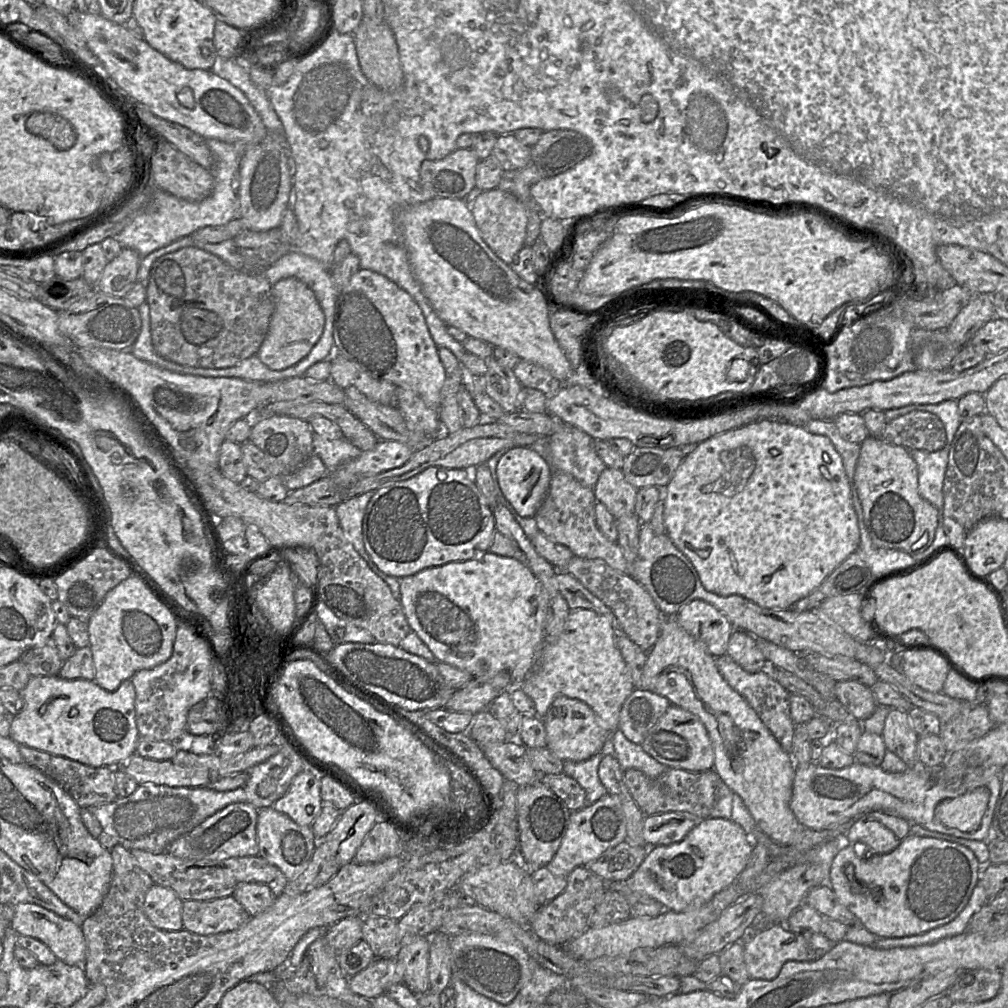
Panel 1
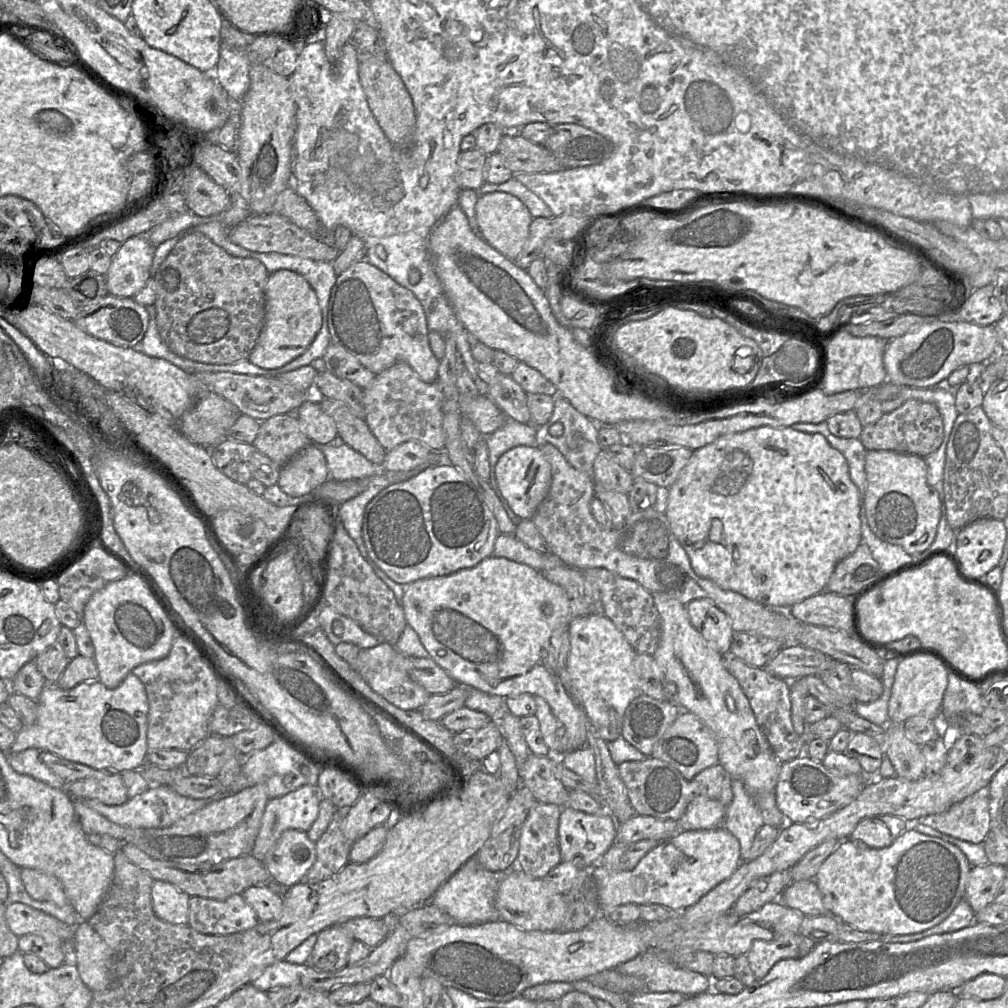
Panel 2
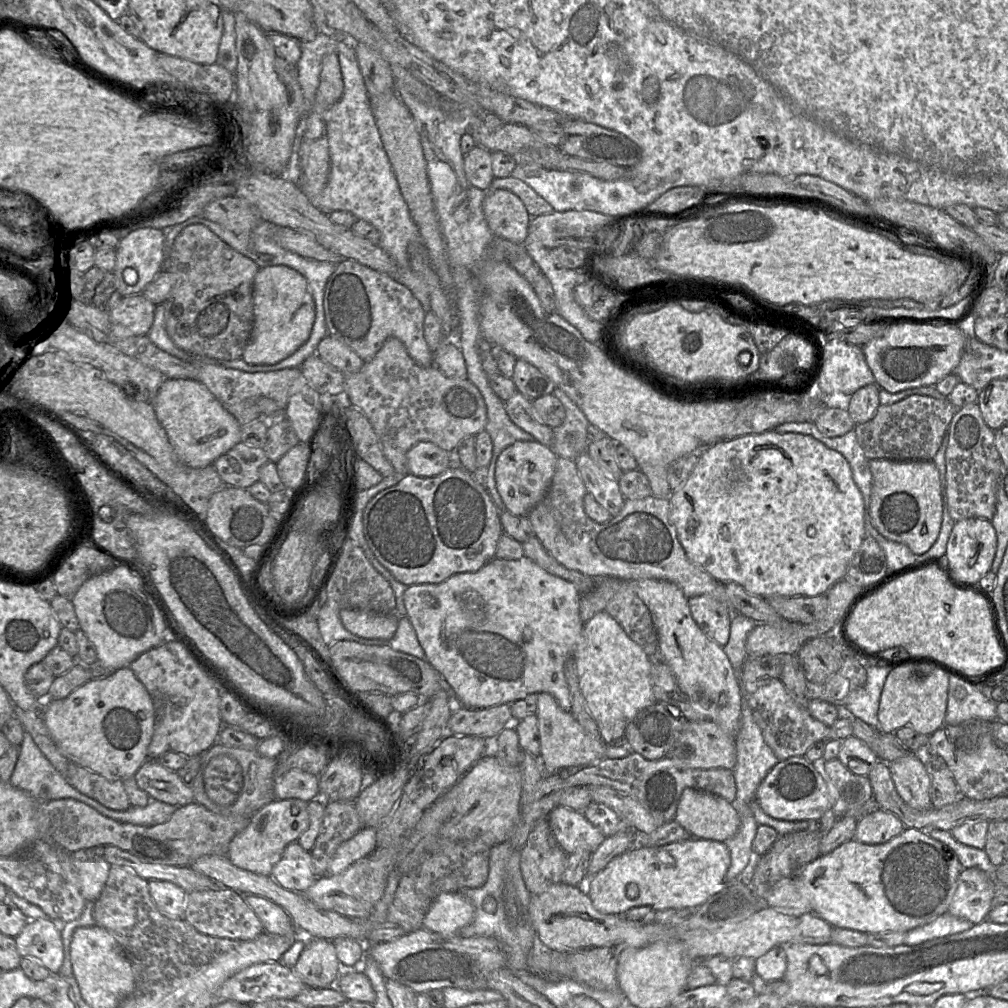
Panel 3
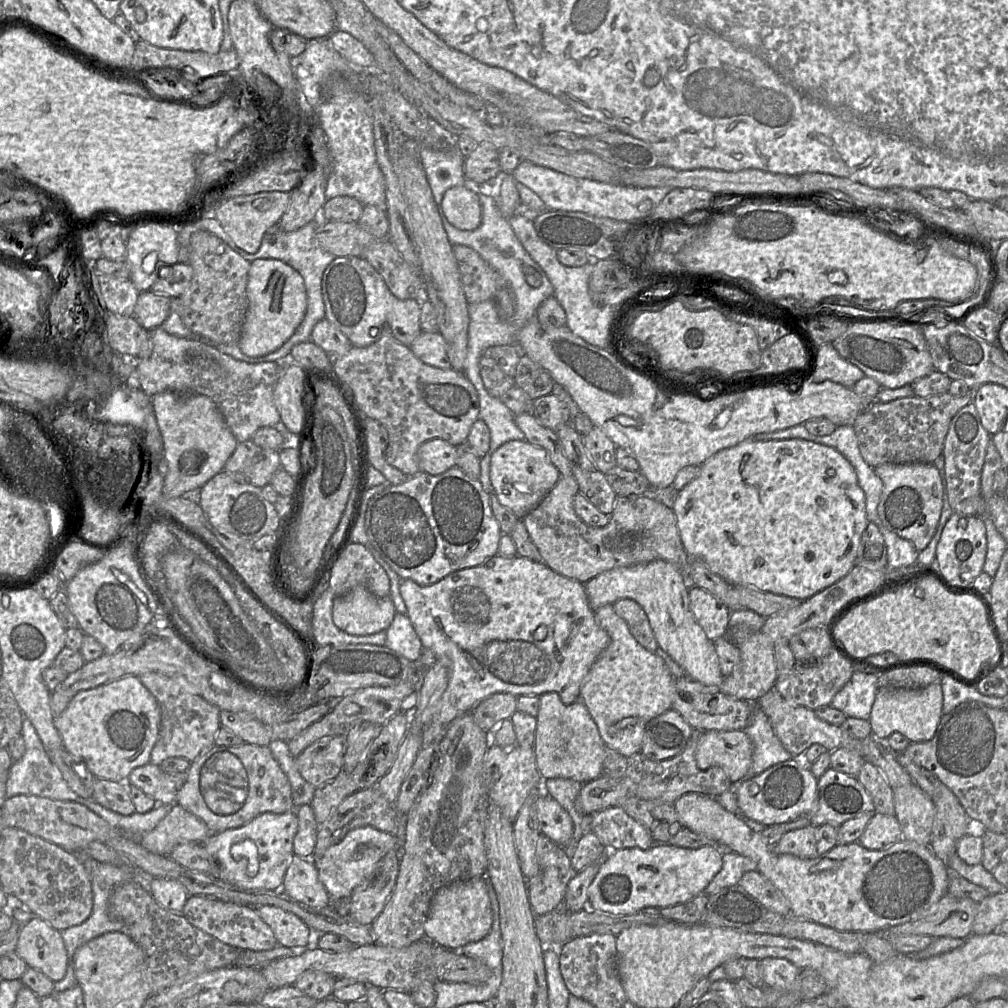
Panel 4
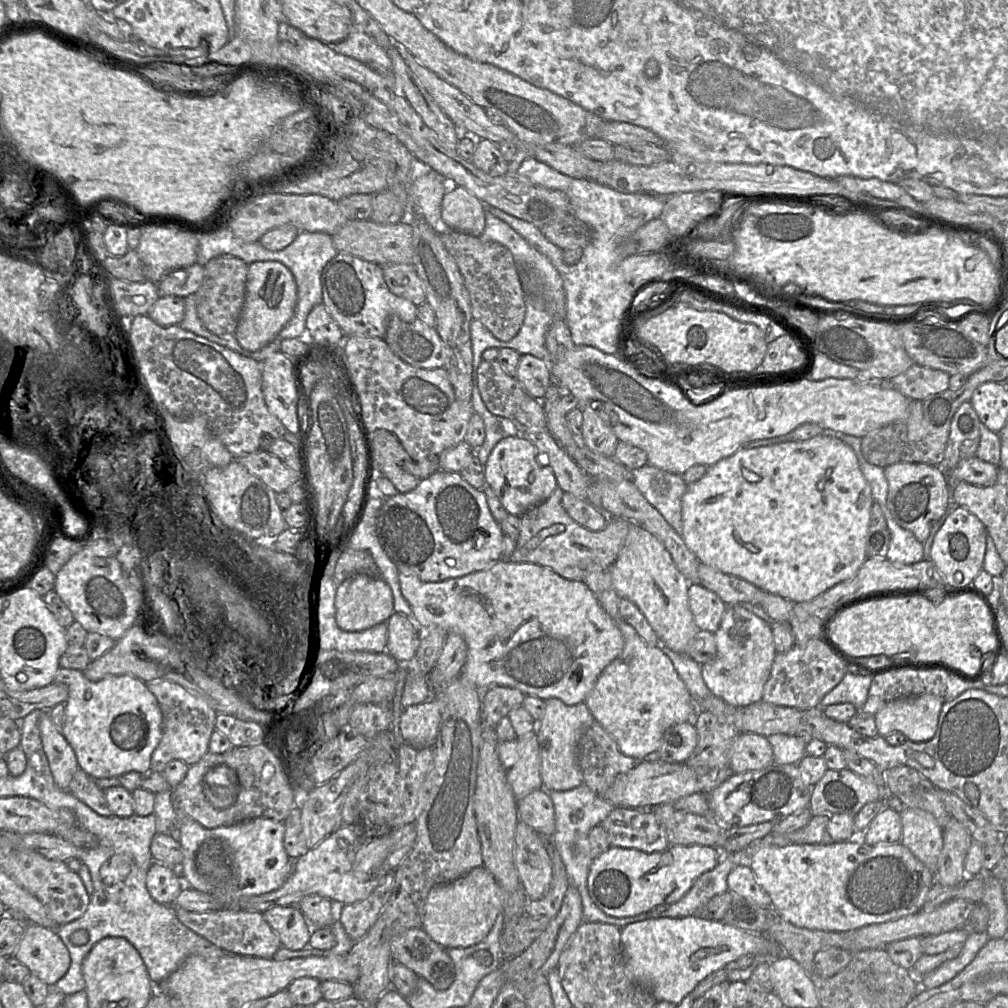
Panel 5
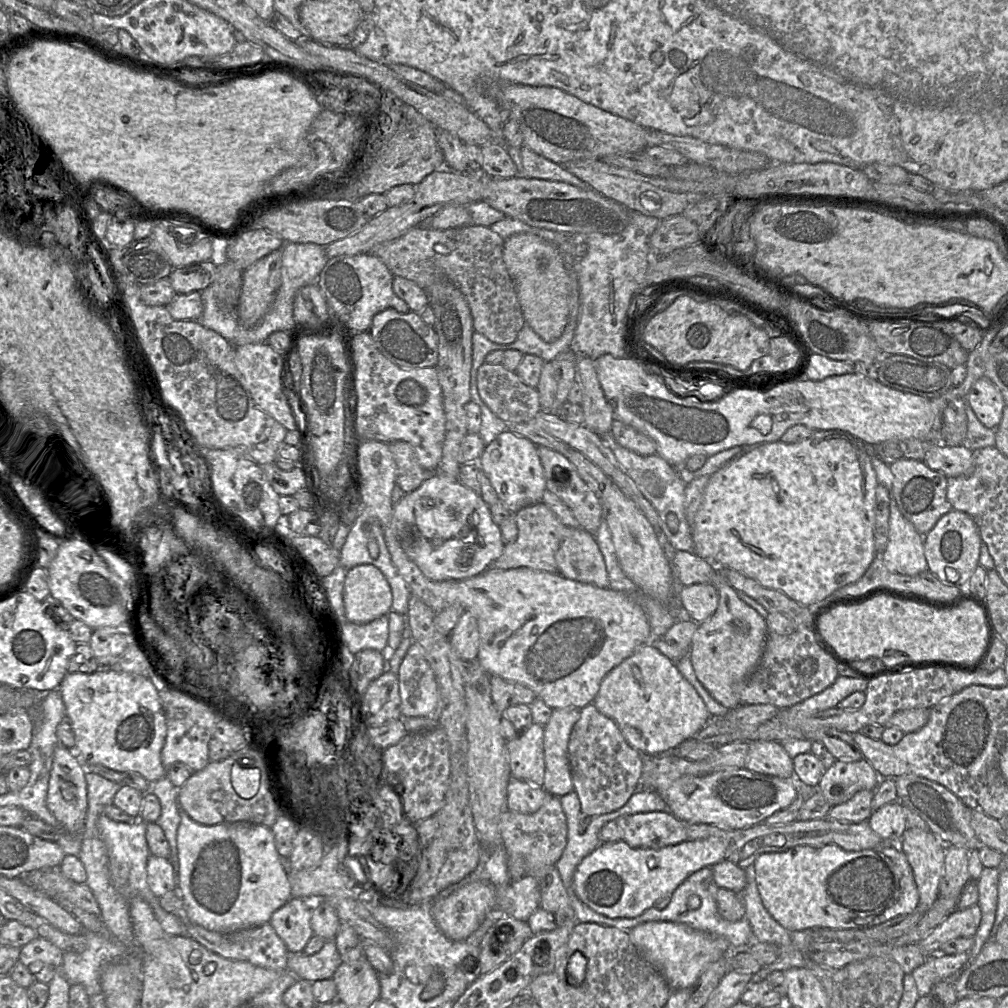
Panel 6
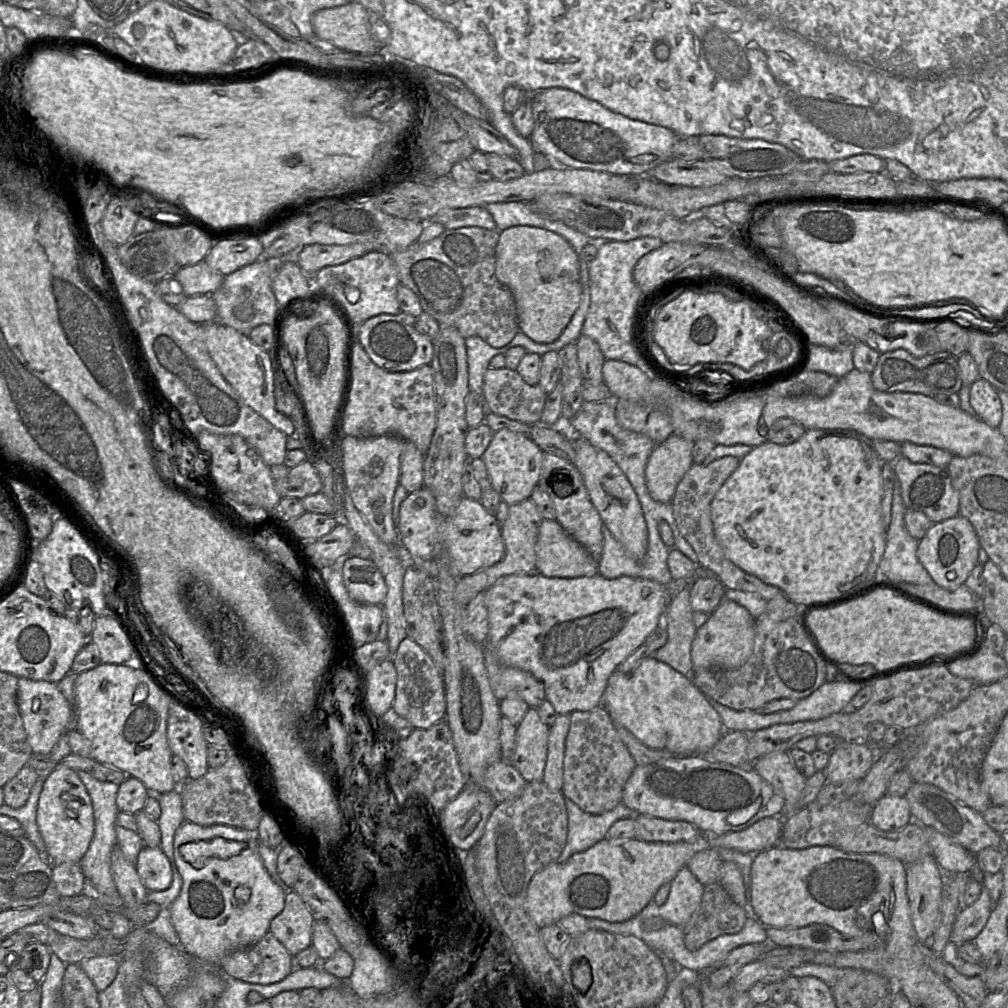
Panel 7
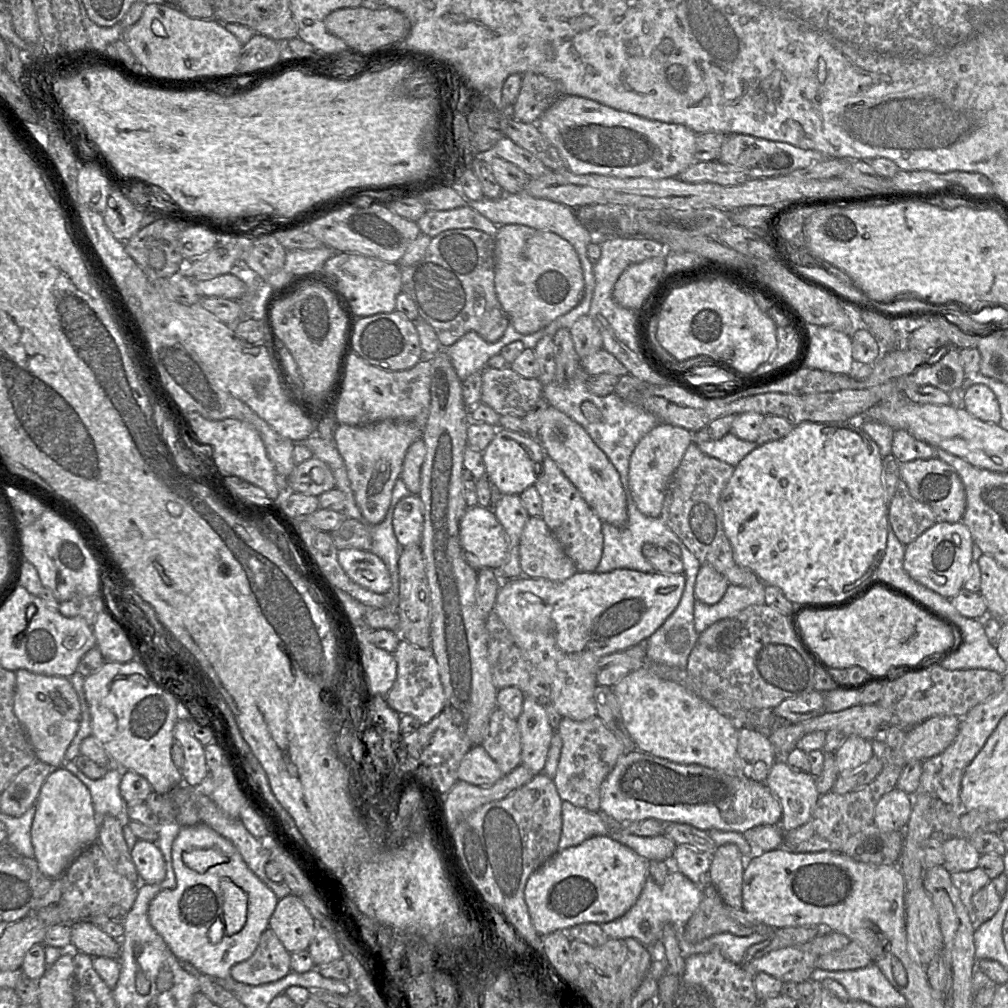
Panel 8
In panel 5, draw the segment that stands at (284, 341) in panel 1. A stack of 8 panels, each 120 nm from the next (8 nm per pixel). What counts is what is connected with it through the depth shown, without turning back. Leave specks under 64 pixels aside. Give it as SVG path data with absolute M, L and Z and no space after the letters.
M258 261L248 265L245 300L234 336L246 350L260 350L276 338L294 314L297 285L291 271L278 261Z

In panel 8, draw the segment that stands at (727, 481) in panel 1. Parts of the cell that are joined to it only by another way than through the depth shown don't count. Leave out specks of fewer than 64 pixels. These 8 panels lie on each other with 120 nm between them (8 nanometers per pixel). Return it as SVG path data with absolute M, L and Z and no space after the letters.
M860 419L836 422L804 421L794 426L784 438L758 445L735 467L720 497L723 527L731 544L735 562L756 574L764 584L779 588L793 604L842 599L875 579L876 569L886 549L888 535L888 509L882 482L882 459L877 444L862 430Z

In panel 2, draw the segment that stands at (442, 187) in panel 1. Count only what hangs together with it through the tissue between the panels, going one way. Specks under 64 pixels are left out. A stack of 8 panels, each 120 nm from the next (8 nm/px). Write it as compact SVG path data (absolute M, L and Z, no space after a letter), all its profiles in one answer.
M478 149L461 151L457 159L456 181L461 190L479 189L484 183L486 155Z

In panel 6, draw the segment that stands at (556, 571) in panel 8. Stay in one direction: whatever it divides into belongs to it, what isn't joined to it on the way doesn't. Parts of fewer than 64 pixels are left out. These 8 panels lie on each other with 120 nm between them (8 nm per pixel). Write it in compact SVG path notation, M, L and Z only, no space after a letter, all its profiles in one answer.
M564 528L555 560L557 572L562 576L600 588L609 587L605 561L596 537L583 528Z

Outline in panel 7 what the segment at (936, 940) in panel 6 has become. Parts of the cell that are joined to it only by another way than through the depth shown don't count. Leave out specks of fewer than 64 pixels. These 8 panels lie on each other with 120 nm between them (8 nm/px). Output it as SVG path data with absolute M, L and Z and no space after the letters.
M982 886L979 898L971 906L963 906L957 914L950 935L950 948L973 942L992 912L988 890Z

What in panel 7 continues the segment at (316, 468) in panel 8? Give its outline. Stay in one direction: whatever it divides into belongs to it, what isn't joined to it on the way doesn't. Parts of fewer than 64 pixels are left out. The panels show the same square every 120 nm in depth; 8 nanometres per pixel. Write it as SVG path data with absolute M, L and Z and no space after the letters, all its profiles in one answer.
M305 460L290 468L285 478L274 481L274 488L280 498L302 499L319 493L322 484L311 461Z

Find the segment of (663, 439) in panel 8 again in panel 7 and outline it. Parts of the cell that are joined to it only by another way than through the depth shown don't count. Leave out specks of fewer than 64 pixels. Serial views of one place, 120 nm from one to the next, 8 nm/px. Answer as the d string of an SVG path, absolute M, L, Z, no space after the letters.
M672 434L655 445L645 468L647 488L655 501L672 501L678 483L693 464L694 443Z

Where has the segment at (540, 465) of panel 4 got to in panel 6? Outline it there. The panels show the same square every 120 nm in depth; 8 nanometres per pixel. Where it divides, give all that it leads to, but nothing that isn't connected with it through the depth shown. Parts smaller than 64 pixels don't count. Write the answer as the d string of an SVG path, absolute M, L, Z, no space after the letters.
M510 431L499 434L485 446L478 464L494 488L499 500L511 513L541 501L546 481L537 447L528 439Z

